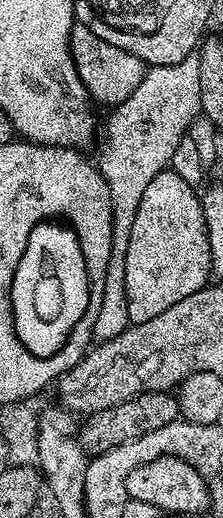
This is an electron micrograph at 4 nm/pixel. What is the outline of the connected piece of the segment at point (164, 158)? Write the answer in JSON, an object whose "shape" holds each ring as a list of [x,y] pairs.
{"shape":[[[198,55],[186,56],[173,66],[151,66],[146,69],[144,80],[125,101],[110,109],[107,125],[102,125],[97,167],[109,186],[113,210],[113,242],[109,266],[101,272],[101,291],[97,322],[91,325],[91,339],[95,342],[117,338],[131,327],[129,302],[125,294],[125,250],[129,250],[129,234],[137,206],[157,174],[172,167],[171,159],[191,131],[191,124],[200,115],[201,70]]]}

